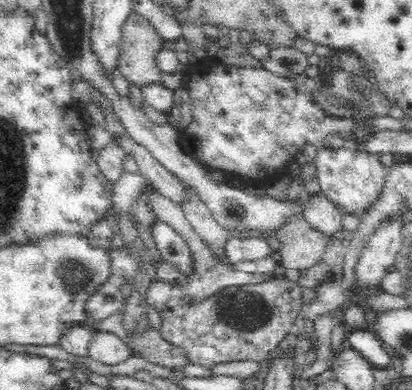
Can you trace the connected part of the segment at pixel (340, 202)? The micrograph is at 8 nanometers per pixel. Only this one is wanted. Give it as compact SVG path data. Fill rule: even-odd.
M325 144L318 145L318 154L314 159L317 180L321 192L337 207L342 214L355 215L363 220L379 199L385 186L385 172L383 164L370 152L355 150L348 146L331 148Z

